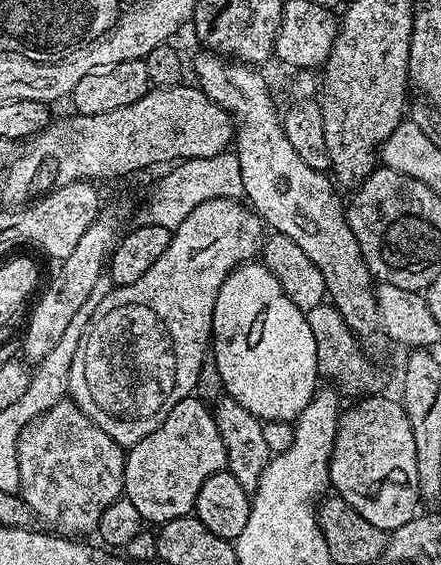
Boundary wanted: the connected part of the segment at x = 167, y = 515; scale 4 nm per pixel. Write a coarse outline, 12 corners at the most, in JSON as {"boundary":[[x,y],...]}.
{"boundary":[[182,398],[124,458],[124,496],[159,526],[225,471],[213,409]]}

